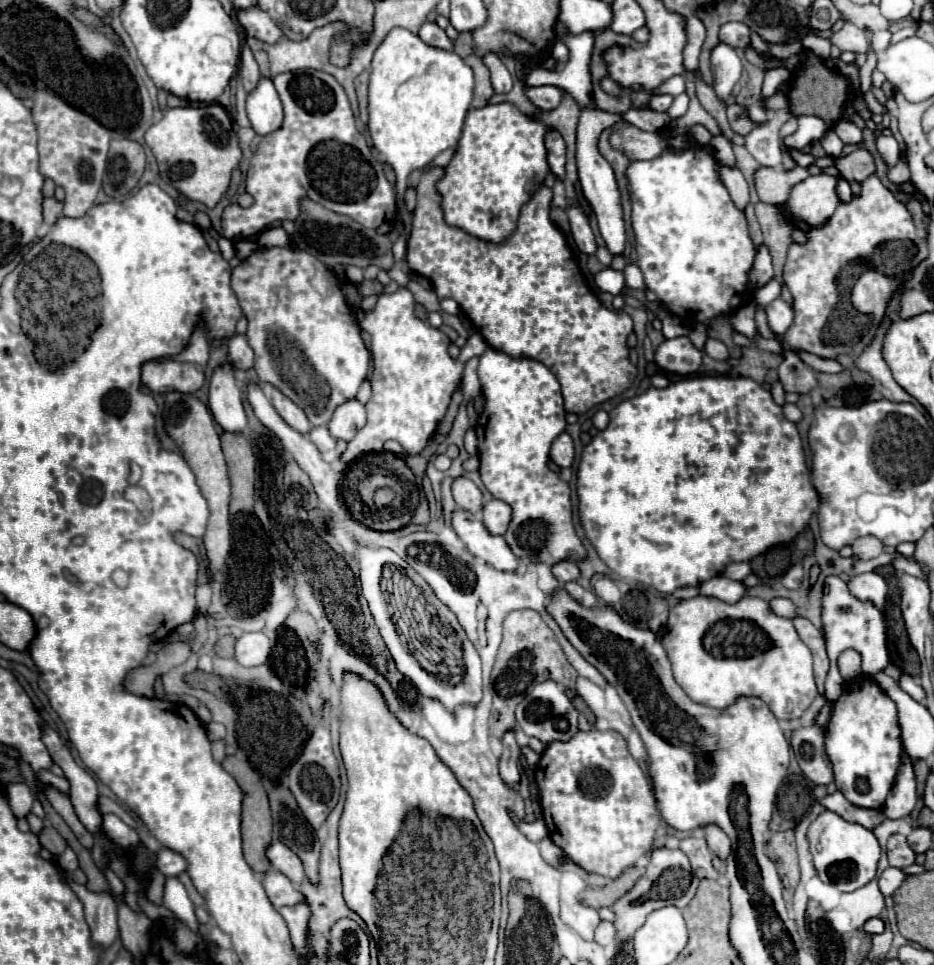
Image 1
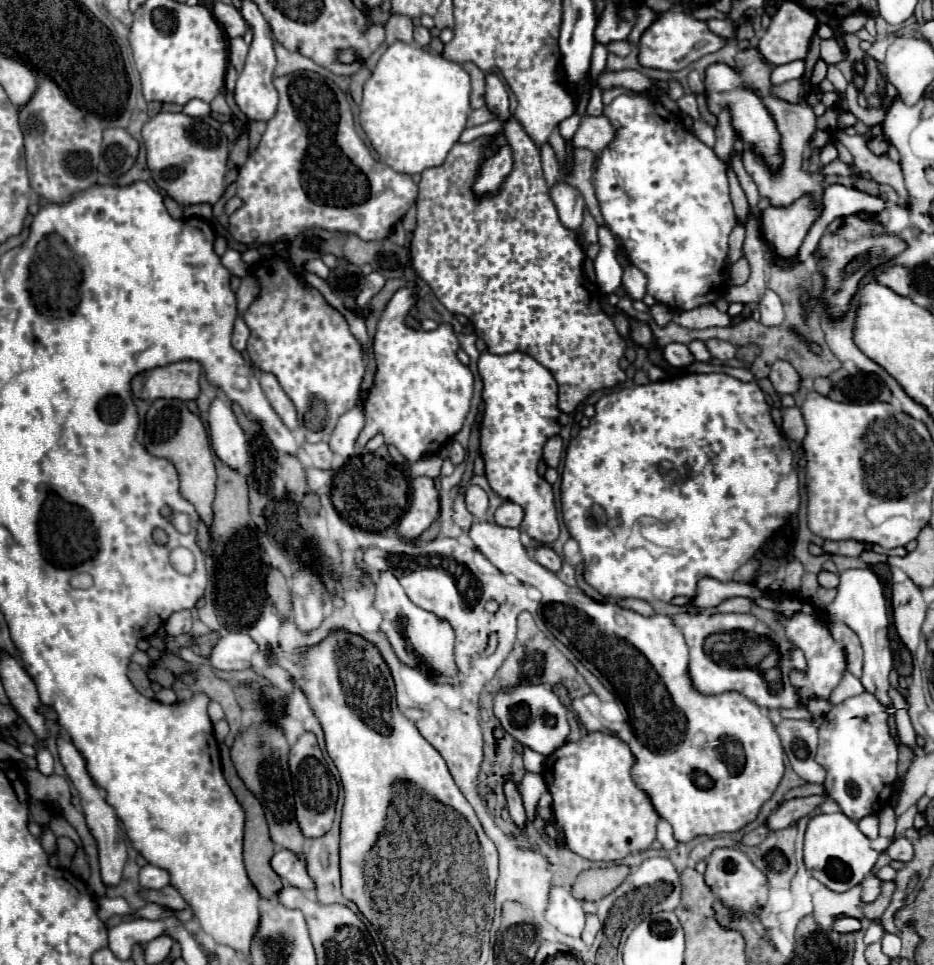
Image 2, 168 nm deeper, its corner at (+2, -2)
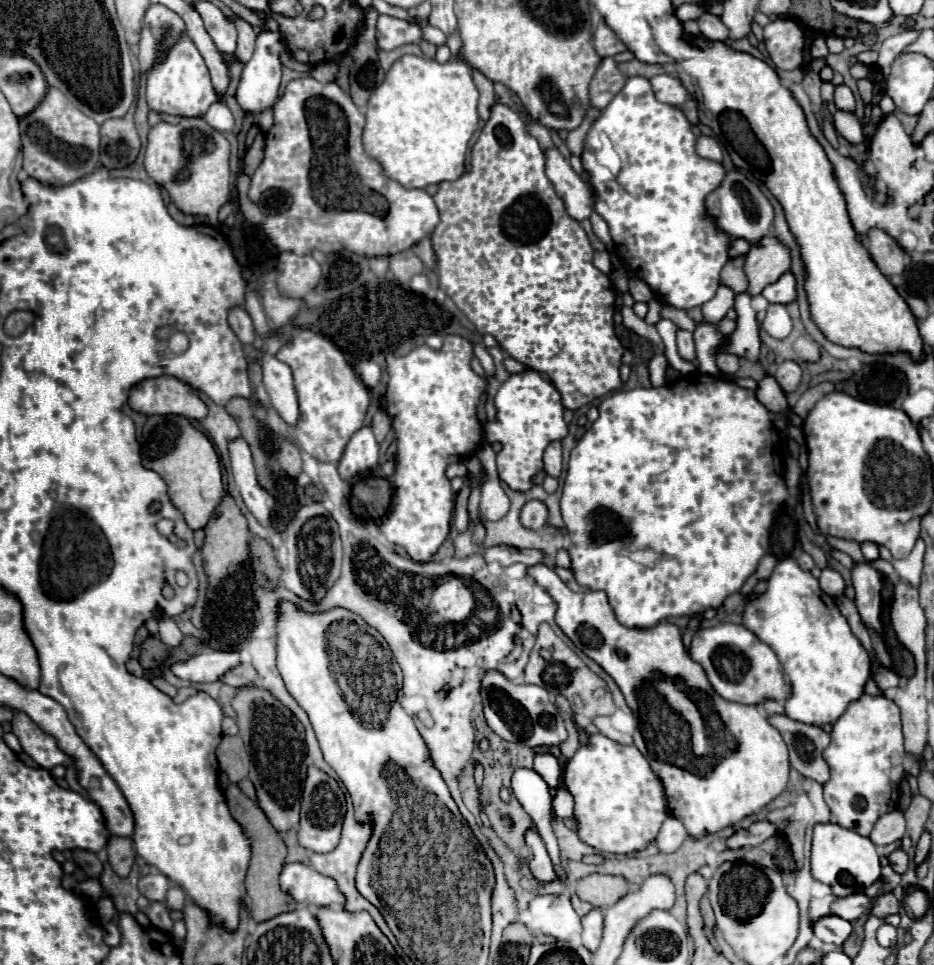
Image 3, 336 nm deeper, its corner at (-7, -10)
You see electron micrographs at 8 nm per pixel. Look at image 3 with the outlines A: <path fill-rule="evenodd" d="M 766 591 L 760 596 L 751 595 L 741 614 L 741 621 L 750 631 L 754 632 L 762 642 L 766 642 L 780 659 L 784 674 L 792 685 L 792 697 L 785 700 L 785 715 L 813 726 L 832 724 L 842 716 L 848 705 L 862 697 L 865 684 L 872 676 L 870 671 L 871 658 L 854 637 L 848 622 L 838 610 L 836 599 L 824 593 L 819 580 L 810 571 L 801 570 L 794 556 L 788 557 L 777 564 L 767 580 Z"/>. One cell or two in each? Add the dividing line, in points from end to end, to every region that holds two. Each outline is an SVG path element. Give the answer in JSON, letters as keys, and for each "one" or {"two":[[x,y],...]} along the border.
{"A":"one"}

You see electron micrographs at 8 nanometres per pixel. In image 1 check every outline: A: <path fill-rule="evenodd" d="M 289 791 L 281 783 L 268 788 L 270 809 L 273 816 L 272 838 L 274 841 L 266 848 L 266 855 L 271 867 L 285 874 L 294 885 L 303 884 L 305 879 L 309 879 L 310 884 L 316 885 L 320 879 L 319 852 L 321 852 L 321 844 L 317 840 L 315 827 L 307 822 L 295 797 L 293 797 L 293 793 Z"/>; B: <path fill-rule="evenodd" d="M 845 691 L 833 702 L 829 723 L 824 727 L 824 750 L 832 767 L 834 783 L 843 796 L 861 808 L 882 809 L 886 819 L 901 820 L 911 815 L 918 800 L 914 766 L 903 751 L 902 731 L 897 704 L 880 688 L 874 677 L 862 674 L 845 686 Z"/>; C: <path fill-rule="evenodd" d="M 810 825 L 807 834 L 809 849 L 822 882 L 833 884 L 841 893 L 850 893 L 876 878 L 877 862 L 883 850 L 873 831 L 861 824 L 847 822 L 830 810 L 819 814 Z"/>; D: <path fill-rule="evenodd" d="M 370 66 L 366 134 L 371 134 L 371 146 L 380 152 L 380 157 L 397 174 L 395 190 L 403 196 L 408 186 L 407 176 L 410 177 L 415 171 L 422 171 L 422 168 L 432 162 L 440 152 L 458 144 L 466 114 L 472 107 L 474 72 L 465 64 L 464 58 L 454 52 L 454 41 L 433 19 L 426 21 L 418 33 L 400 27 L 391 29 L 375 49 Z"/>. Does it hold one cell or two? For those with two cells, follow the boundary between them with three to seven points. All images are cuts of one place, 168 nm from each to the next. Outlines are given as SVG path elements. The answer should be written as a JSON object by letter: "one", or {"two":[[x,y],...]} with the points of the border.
{"A":{"two":[[274,841],[277,840],[286,845],[300,859],[306,878]]},"B":{"two":[[904,753],[901,756],[899,771],[890,791],[886,795],[882,809]]},"C":"one","D":{"two":[[418,33],[427,44],[453,51]]}}

